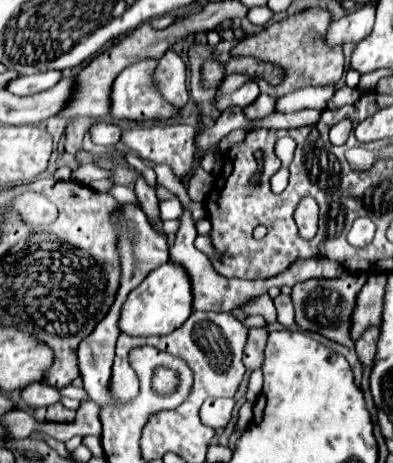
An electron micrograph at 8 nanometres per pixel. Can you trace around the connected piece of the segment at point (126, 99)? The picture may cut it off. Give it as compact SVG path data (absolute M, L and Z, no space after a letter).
M141 60L127 66L113 84L113 108L115 118L129 120L161 120L169 122L177 116L177 108L157 96L153 88L153 68L157 60Z

